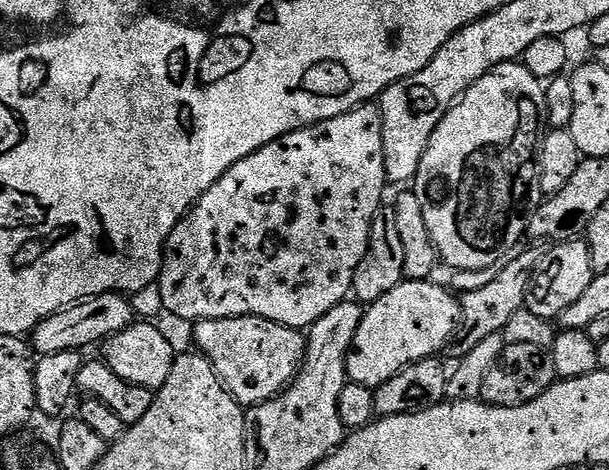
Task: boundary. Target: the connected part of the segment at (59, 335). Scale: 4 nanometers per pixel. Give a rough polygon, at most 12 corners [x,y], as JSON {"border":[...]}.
{"border":[[124,294],[49,315],[30,334],[39,355],[87,351],[136,324]]}

